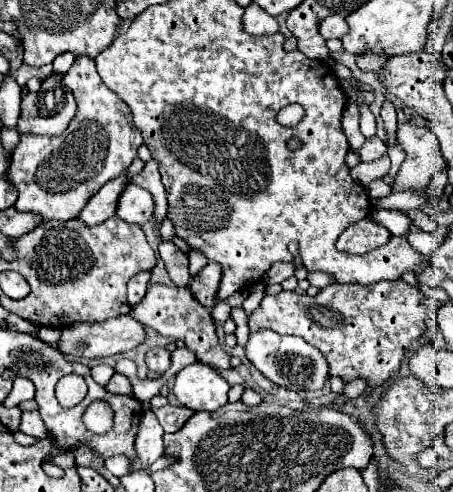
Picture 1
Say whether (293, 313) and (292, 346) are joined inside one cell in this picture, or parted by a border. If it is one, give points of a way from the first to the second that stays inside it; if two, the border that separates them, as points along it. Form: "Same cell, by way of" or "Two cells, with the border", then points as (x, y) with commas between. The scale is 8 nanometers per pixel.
Two cells, with the border (250, 333), (271, 330), (275, 333), (303, 337), (305, 341), (319, 349), (327, 362), (330, 376)

